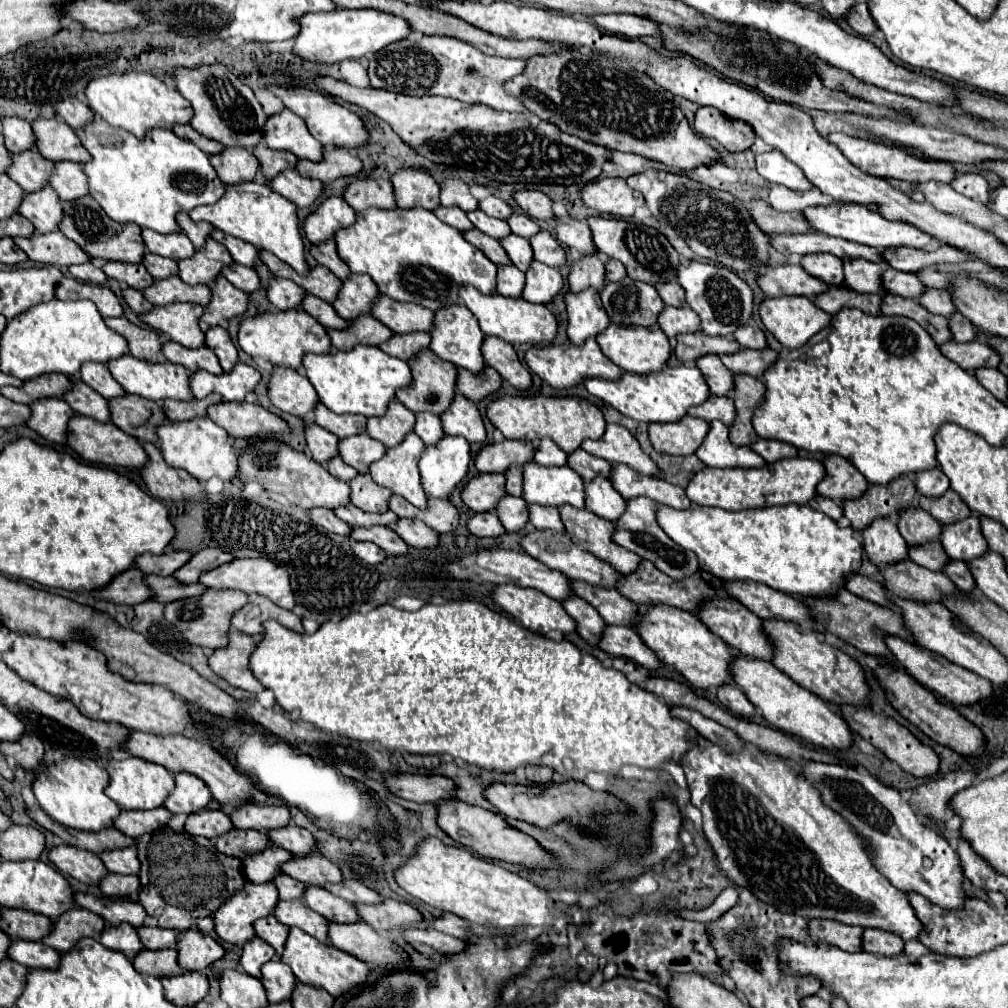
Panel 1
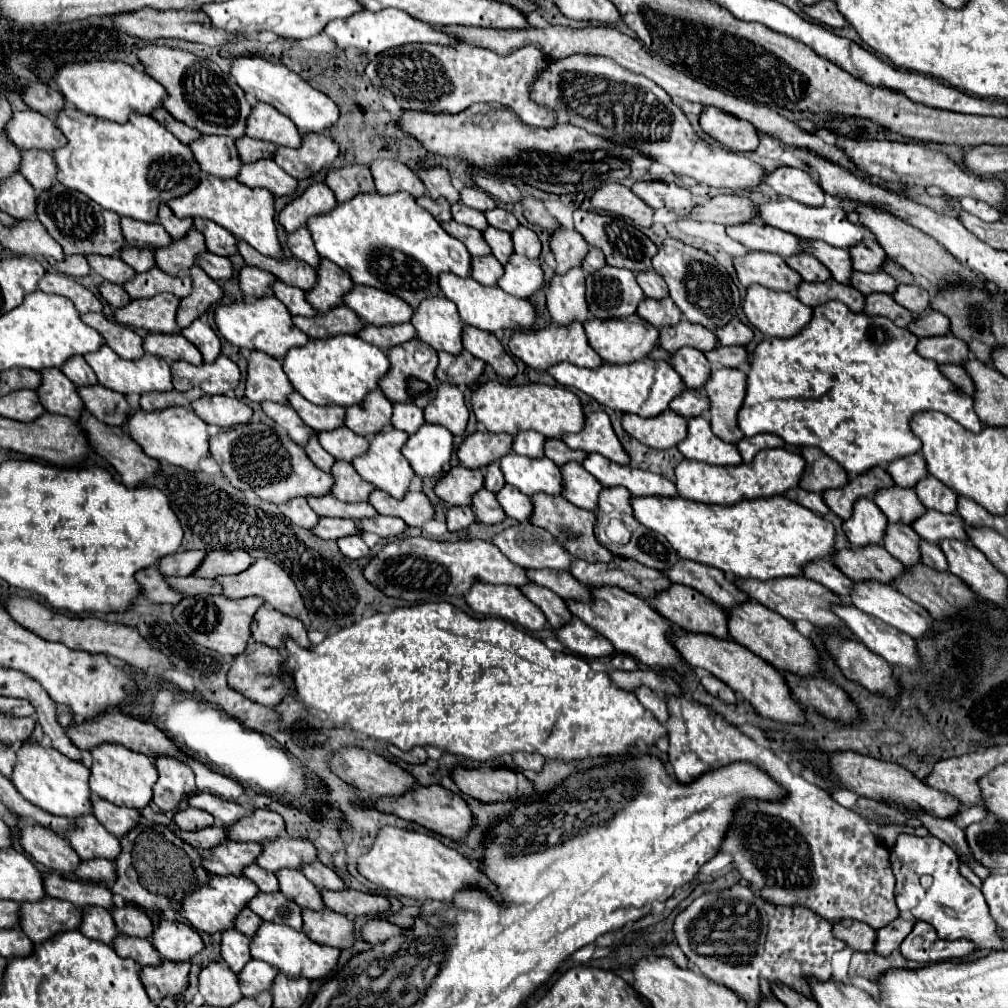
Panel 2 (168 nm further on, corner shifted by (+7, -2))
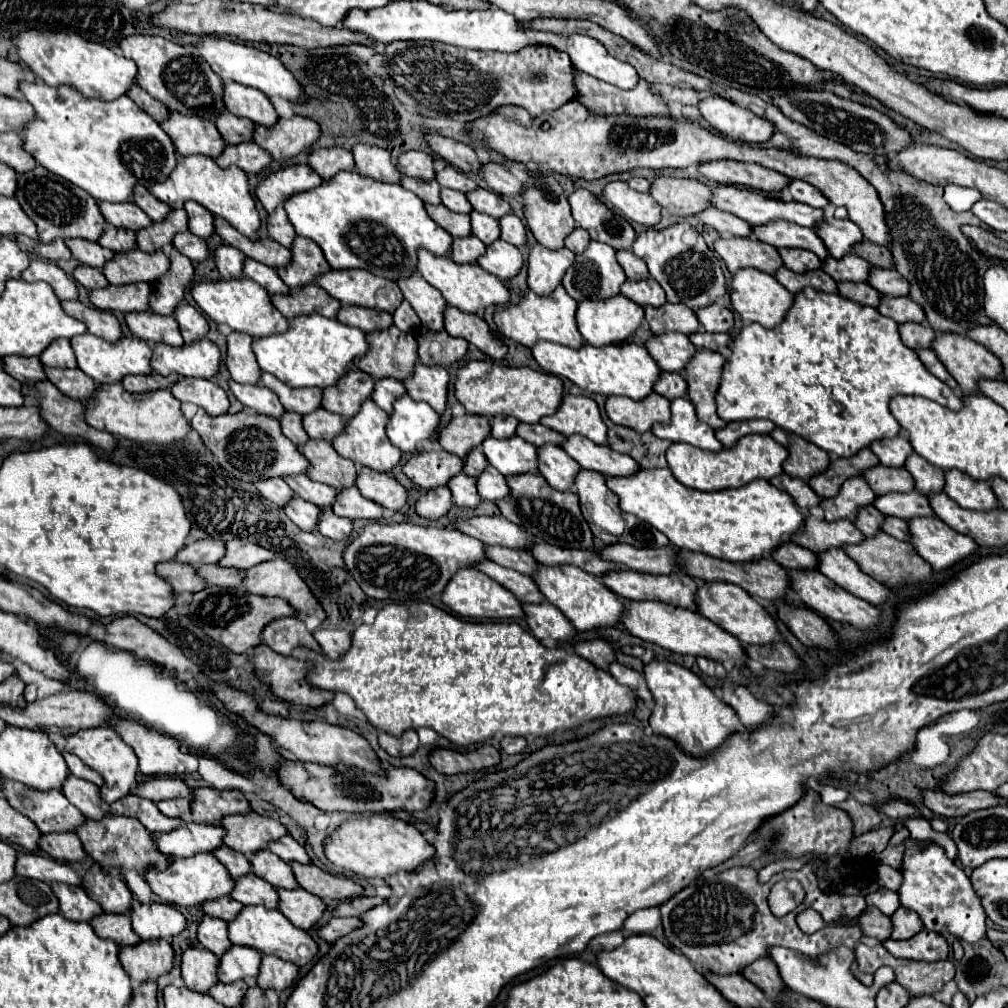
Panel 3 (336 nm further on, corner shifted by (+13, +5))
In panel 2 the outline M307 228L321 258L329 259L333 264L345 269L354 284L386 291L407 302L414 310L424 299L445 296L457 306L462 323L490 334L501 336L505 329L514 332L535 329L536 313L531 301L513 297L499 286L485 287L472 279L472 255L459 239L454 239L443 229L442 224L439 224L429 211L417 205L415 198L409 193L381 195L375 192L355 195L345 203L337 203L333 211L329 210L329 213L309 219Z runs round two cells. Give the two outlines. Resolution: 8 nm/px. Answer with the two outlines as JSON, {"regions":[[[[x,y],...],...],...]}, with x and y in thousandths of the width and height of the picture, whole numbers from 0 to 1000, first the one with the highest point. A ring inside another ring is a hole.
{"regions":[[[[358,191],[342,201],[334,201],[330,209],[307,217],[305,223],[311,240],[318,256],[326,257],[335,265],[342,267],[351,282],[364,283],[387,293],[396,295],[413,308],[421,297],[438,294],[435,275],[438,271],[447,271],[455,275],[466,274],[468,253],[455,237],[447,235],[438,222],[436,222],[426,209],[414,203],[406,191],[378,193]]],[[[438,271],[435,280],[438,294],[453,304],[454,313],[457,313],[458,320],[461,320],[462,323],[473,324],[473,327],[495,333],[501,326],[510,329],[531,326],[532,311],[524,297],[509,295],[502,289],[498,289],[495,284],[481,285],[481,283],[476,283],[467,274],[459,276],[447,271]]]]}

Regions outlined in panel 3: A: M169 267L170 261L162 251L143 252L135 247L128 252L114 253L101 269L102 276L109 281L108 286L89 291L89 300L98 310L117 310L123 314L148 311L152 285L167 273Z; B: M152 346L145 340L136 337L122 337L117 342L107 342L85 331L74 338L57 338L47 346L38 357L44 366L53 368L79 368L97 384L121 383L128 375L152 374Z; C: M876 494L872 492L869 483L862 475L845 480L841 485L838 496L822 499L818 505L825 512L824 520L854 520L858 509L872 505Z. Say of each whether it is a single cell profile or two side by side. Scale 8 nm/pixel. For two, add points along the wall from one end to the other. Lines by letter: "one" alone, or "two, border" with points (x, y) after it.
A: two, border (109, 284), (126, 284), (140, 281), (147, 281), (152, 284)
B: two, border (70, 339), (70, 347), (78, 366)
C: one

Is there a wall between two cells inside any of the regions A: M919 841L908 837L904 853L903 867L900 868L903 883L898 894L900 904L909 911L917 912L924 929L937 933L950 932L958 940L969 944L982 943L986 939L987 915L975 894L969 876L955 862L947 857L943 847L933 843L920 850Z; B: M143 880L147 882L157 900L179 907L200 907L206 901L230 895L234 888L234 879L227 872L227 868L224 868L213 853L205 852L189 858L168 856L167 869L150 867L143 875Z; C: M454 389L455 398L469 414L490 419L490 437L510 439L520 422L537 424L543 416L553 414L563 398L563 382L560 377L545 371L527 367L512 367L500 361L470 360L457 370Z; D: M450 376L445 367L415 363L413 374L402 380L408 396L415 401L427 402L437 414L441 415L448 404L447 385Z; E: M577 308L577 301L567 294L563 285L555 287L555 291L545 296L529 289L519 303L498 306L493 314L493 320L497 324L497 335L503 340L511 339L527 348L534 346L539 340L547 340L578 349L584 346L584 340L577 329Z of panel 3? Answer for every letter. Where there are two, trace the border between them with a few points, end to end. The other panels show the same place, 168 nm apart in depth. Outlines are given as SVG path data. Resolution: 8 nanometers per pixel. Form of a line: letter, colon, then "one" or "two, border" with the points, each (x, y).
A: one
B: one
C: two, border (489, 418), (496, 414), (512, 415), (519, 422)
D: one
E: one

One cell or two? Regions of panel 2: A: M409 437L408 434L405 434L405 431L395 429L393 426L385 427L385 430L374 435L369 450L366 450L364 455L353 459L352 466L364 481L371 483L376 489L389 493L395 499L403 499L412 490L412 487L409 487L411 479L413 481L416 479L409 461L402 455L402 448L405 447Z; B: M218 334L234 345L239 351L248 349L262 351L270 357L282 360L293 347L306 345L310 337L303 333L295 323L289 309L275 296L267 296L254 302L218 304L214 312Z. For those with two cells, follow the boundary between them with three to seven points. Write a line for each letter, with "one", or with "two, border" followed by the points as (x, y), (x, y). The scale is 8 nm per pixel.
A: one
B: one

